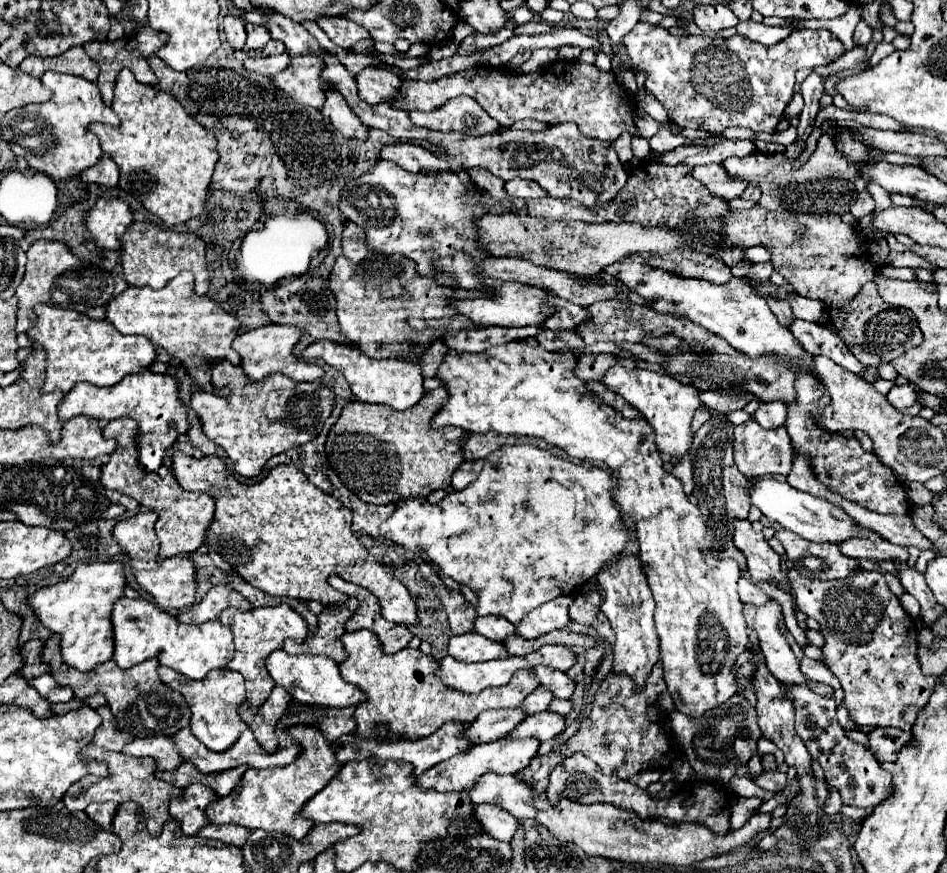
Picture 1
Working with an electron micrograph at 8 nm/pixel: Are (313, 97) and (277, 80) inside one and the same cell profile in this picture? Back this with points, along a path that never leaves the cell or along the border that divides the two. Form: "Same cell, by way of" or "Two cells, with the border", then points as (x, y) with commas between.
Same cell, by way of (289, 85)

